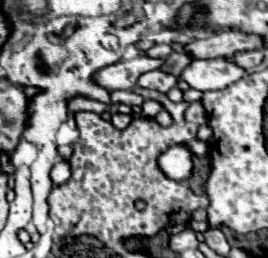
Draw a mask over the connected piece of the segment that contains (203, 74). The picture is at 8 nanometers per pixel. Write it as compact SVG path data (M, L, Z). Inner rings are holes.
M215 57L215 59L193 59L189 67L185 67L185 71L179 75L179 79L189 83L197 91L217 91L239 81L245 73L247 71L237 63L225 57Z

